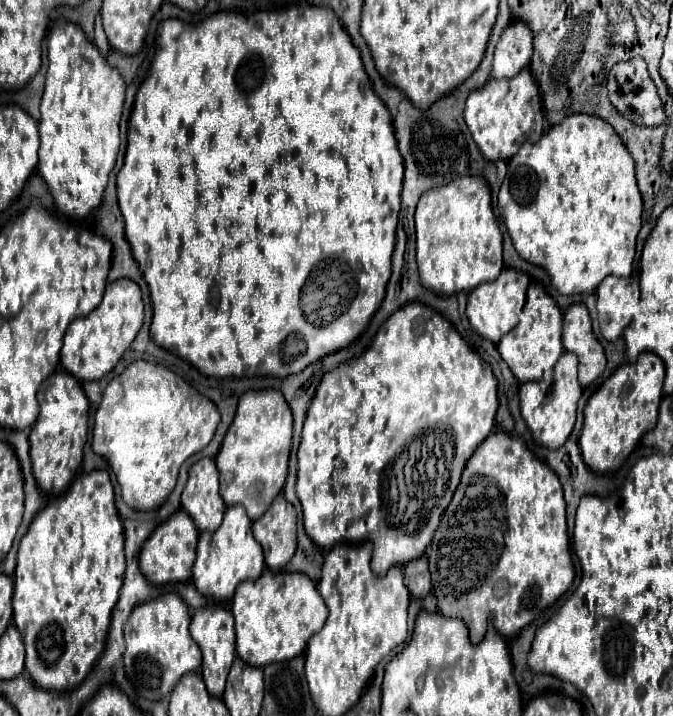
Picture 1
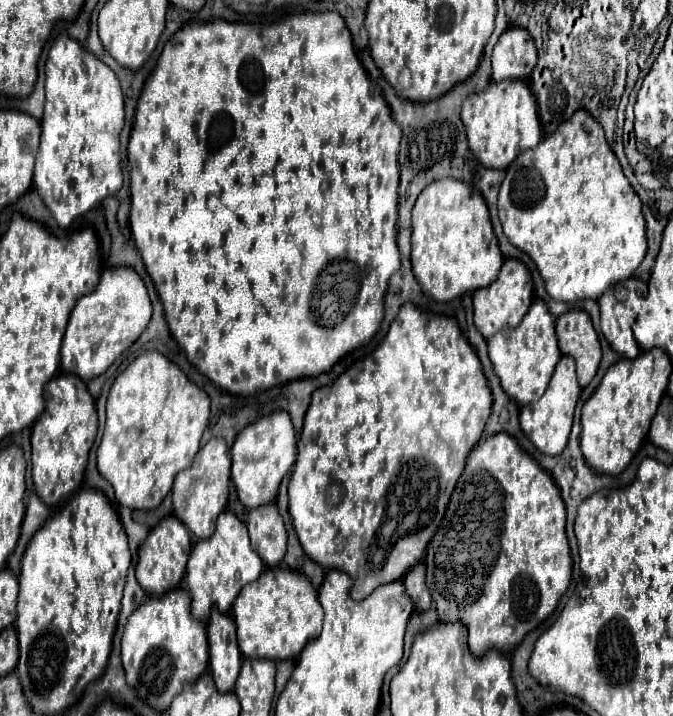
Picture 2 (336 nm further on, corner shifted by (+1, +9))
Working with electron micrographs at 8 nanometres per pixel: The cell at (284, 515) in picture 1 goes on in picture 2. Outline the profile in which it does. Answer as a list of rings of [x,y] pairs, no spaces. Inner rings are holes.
[[[264,504],[248,512],[248,530],[252,548],[266,566],[278,566],[286,550],[286,528],[276,504]]]

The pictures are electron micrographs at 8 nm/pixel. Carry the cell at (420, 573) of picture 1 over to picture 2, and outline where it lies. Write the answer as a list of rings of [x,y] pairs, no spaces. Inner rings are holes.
[[[418,562],[412,570],[408,570],[408,574],[404,576],[404,588],[406,588],[406,592],[408,592],[408,596],[412,598],[412,602],[414,602],[414,610],[416,612],[424,612],[424,610],[428,610],[430,608],[430,594],[428,594],[428,588],[426,588],[426,584],[424,584],[424,574],[426,574],[426,570],[424,570],[424,564],[422,562]]]

